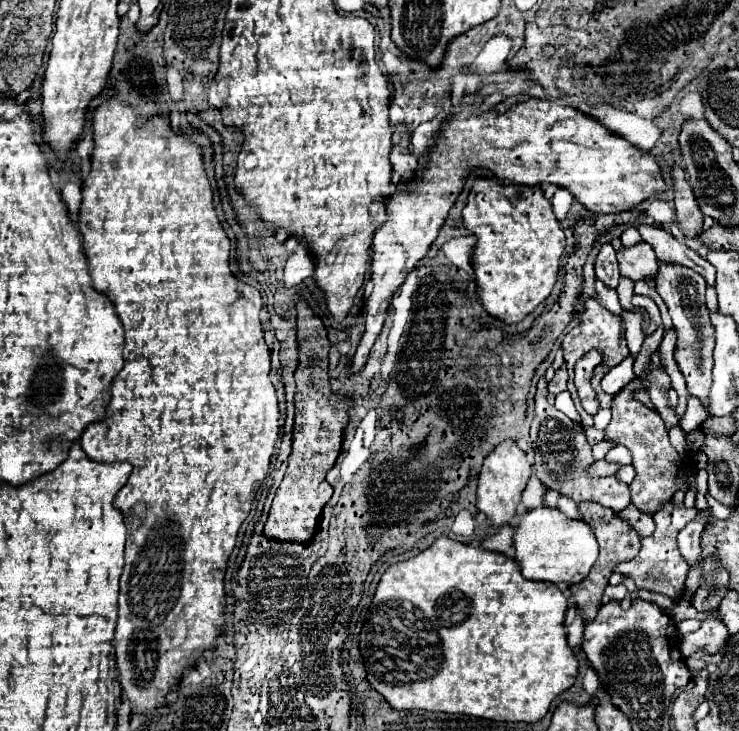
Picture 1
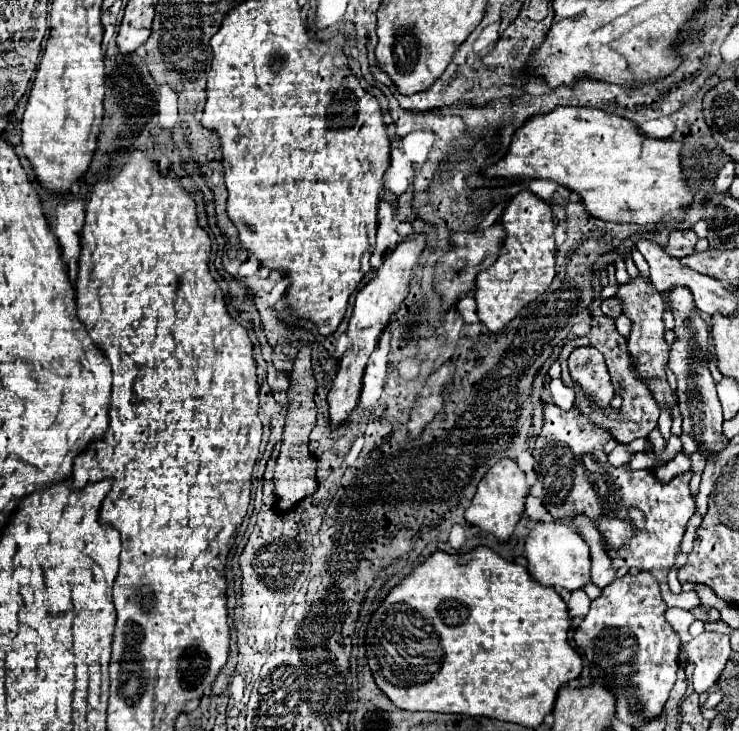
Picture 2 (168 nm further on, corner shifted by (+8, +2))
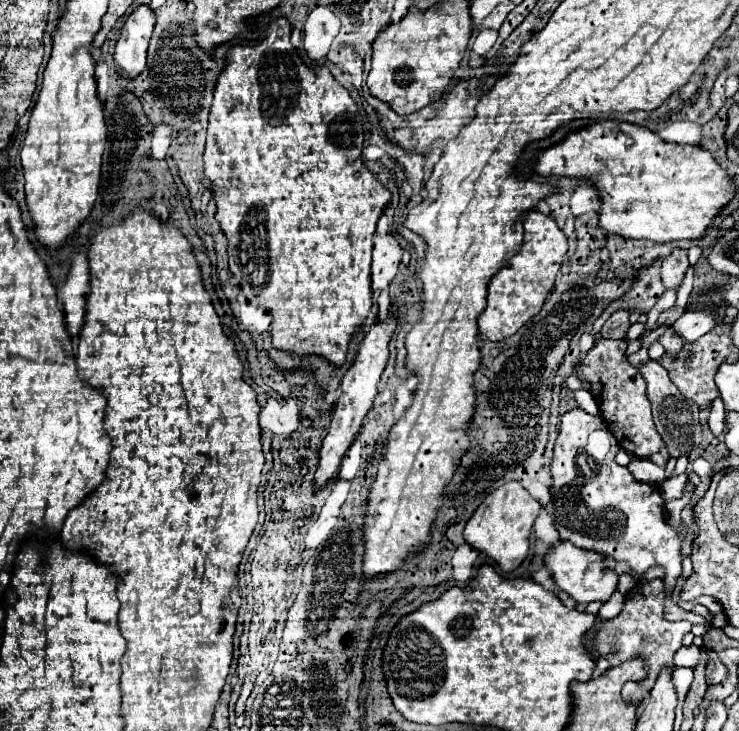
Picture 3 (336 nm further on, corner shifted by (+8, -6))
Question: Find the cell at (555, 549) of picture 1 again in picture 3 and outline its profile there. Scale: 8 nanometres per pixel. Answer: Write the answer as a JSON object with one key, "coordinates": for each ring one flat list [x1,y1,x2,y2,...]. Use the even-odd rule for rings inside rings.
{"coordinates":[[560,541,558,545,550,547,544,555,544,565,552,573,552,579,558,589,566,591,576,603,590,603,590,601,606,601,618,587,618,575,604,565,604,557,592,551,584,551,574,547,568,541]]}

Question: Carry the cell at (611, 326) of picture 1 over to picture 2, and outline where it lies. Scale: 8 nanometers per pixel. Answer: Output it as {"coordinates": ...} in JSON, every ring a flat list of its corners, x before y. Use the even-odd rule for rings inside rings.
{"coordinates":[[602,315,602,317,592,317,592,335,590,335,590,337,578,337,578,339,566,343,564,349,560,351,558,361,560,361,560,365,562,365,562,381,564,381,566,385,570,385,570,387,574,387,576,383,572,381,572,377,570,377,570,373,568,373,568,363,566,363,566,361,568,361,570,353,572,353,576,347,596,347,596,349,604,355,608,373,610,373,610,377,612,377,614,391,616,391,616,395,620,395,620,397,624,399,624,403,622,403,622,417,618,417,618,419,610,419,610,417,606,417,600,409,594,409,594,407,580,407,578,401,582,401,582,399,576,399,576,407,578,407,586,417,590,417,590,421,594,421,596,425,608,429,608,431,612,433,612,437,614,437,618,443,630,443,630,441,634,441,634,439,638,439,638,437,648,437,648,435,652,433,652,429,656,429,656,425,658,425,660,409,658,409,658,405,656,405,652,393,648,391,648,387,632,373,632,369,630,369,630,355,628,355,628,349,626,349,626,339,616,331,614,321,612,321,610,317,604,317,604,315]]}

